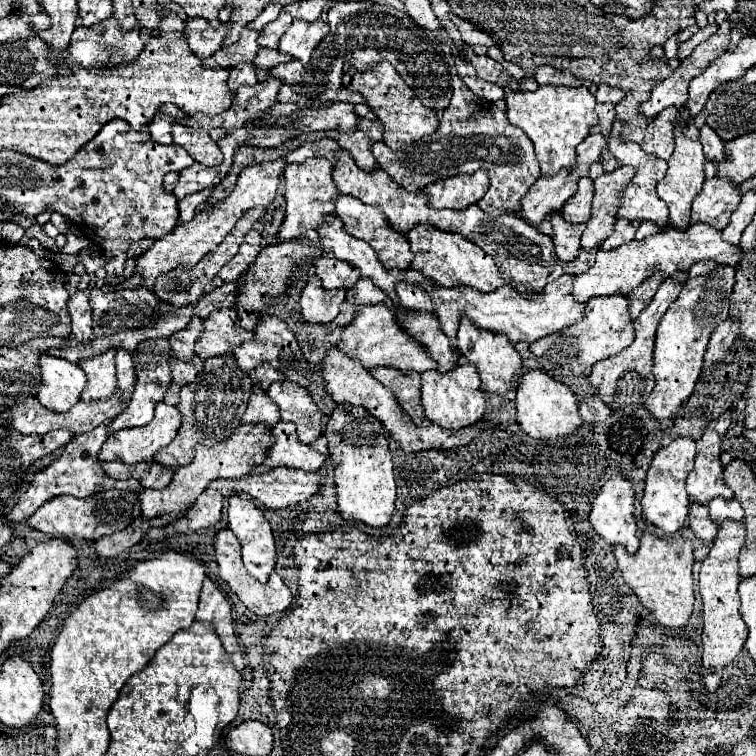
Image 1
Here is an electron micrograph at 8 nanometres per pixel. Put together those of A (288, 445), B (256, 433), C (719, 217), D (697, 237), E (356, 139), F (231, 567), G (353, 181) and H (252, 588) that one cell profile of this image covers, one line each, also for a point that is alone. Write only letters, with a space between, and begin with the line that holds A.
A
B
C
D
E
F H
G

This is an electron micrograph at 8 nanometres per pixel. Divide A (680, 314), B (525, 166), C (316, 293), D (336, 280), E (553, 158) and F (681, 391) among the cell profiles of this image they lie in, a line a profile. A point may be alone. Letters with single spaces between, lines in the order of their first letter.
A F
B
C
D
E

